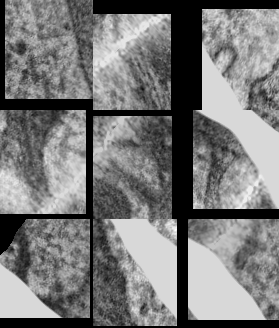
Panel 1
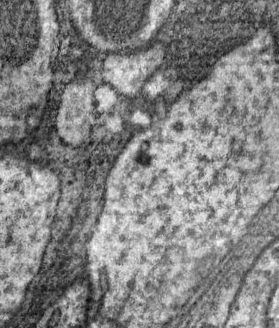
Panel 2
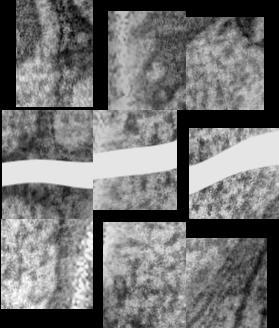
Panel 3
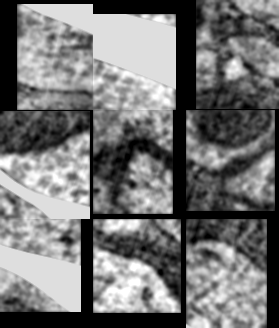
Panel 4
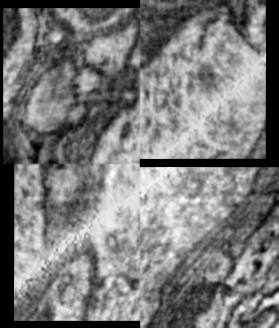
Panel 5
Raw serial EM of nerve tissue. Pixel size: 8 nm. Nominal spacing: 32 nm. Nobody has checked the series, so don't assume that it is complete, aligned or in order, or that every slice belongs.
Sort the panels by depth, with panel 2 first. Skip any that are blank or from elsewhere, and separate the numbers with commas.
2, 3, 5, 4, 1

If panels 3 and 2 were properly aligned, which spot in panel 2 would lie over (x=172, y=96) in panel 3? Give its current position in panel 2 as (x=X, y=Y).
(x=169, y=112)

